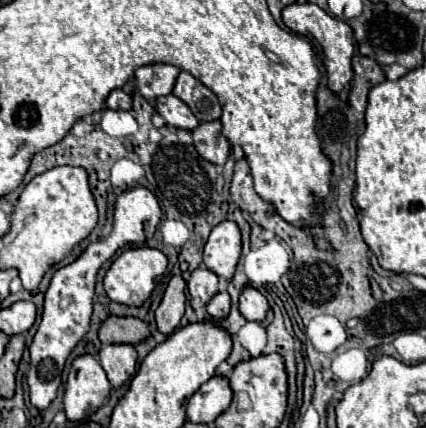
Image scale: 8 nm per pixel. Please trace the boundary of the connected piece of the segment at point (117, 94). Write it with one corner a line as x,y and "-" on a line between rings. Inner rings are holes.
115,89
115,91
109,93
109,97
105,101
105,107
107,109
125,109
125,111
129,111
131,109
131,97
123,89

